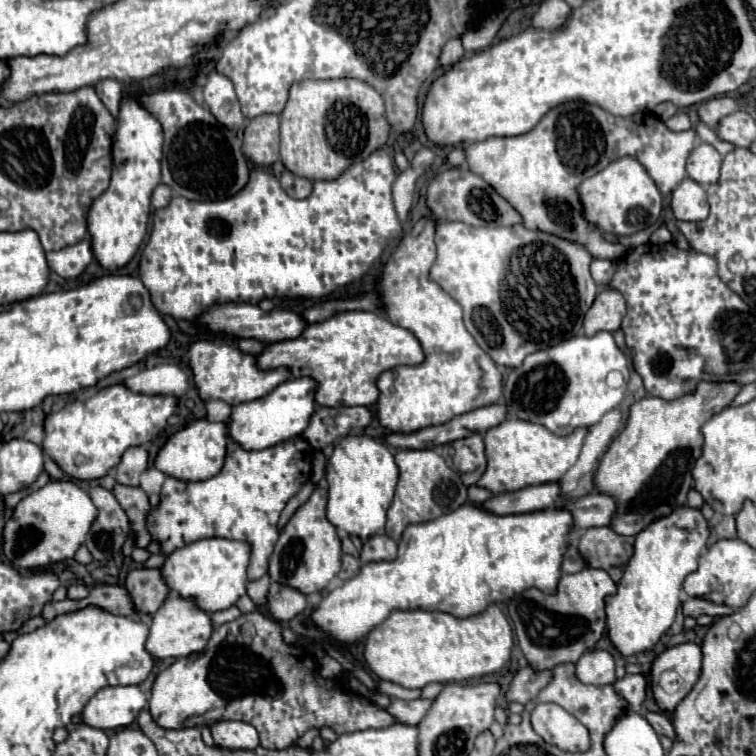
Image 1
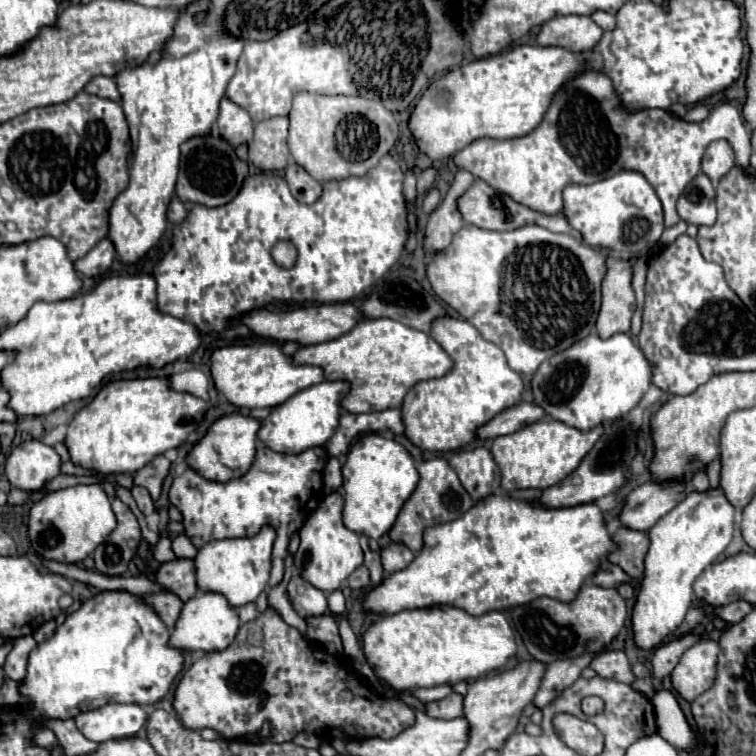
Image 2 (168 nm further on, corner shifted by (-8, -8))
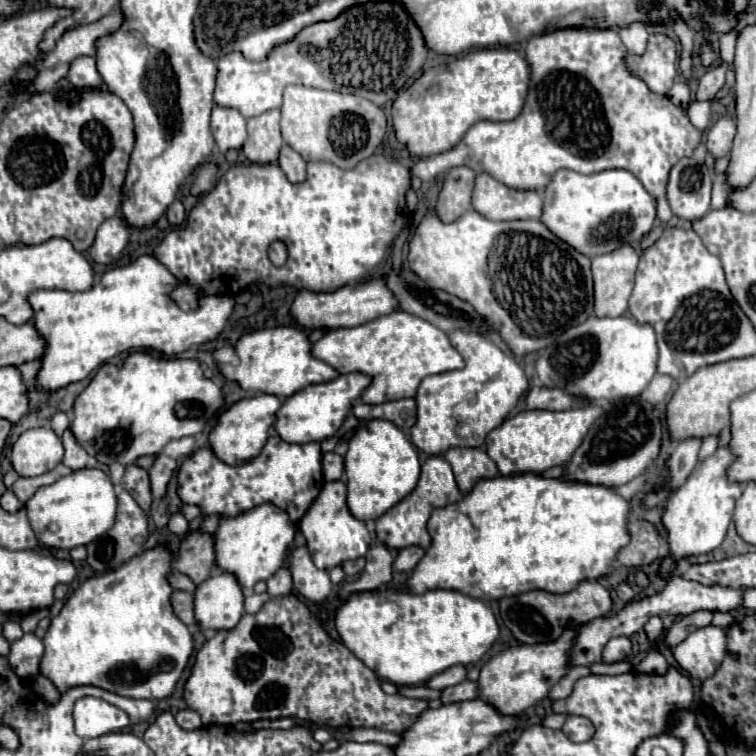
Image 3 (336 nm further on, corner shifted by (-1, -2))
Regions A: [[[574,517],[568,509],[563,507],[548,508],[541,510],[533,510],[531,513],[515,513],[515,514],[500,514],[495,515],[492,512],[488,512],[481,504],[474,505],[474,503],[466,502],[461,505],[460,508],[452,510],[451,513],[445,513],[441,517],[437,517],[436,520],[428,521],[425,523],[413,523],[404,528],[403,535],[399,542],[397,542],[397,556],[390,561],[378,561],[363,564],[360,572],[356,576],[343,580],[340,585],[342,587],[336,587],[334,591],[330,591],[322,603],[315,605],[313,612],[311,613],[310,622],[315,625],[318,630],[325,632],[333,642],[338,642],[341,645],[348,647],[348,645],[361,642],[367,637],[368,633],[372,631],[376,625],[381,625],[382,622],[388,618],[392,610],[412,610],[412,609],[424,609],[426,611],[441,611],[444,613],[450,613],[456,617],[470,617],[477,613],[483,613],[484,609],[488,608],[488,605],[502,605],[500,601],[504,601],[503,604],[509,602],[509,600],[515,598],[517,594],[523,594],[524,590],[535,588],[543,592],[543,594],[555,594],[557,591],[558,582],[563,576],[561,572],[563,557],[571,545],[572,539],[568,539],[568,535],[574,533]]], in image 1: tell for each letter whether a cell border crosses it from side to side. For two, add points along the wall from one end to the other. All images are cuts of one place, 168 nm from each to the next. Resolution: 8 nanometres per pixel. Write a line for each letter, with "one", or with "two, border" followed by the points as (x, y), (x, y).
A: one

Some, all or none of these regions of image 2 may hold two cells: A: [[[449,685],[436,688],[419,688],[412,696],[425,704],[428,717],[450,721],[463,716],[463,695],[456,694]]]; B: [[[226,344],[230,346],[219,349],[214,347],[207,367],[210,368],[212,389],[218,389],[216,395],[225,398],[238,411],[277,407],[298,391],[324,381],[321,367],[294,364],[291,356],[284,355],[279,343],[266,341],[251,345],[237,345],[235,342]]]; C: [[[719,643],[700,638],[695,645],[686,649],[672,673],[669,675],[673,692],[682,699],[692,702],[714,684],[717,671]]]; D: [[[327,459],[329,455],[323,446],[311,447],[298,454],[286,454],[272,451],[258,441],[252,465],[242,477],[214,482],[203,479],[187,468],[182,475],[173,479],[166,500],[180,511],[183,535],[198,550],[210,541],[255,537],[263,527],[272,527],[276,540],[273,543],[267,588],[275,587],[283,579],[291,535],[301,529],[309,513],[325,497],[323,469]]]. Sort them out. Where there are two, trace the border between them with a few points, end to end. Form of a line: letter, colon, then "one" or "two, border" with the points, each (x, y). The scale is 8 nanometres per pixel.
A: two, border (453, 692), (450, 692), (443, 698), (425, 704)
B: one
C: one
D: one

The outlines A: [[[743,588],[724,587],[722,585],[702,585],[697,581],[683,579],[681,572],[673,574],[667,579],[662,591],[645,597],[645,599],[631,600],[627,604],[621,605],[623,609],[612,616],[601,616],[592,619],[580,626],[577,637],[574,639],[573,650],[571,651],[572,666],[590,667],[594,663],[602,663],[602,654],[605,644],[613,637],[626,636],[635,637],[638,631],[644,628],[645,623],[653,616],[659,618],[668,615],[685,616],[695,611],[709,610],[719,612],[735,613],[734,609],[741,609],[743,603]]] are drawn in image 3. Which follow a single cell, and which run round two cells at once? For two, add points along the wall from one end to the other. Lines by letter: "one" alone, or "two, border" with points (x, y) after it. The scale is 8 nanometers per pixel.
A: one

